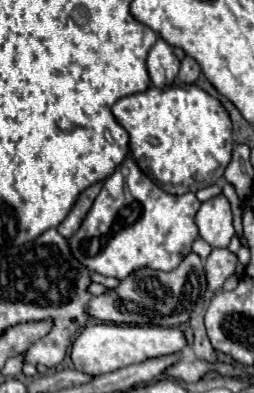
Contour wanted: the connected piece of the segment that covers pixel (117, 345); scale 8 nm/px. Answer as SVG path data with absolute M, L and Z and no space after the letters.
M86 325L72 343L72 363L78 371L88 375L110 373L146 359L174 355L186 347L186 337L176 327L156 325Z

